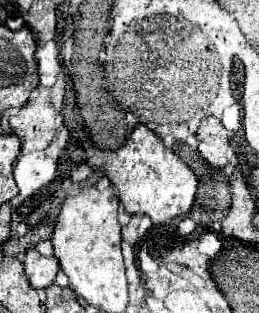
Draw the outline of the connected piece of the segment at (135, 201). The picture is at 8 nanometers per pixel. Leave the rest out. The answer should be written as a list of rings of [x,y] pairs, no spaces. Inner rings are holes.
[[[136,125],[128,141],[118,151],[96,149],[94,157],[88,159],[88,165],[92,169],[104,169],[106,177],[118,191],[120,203],[130,215],[148,215],[154,225],[184,215],[194,205],[198,185],[196,175],[174,151],[166,149],[164,143],[144,125]]]

